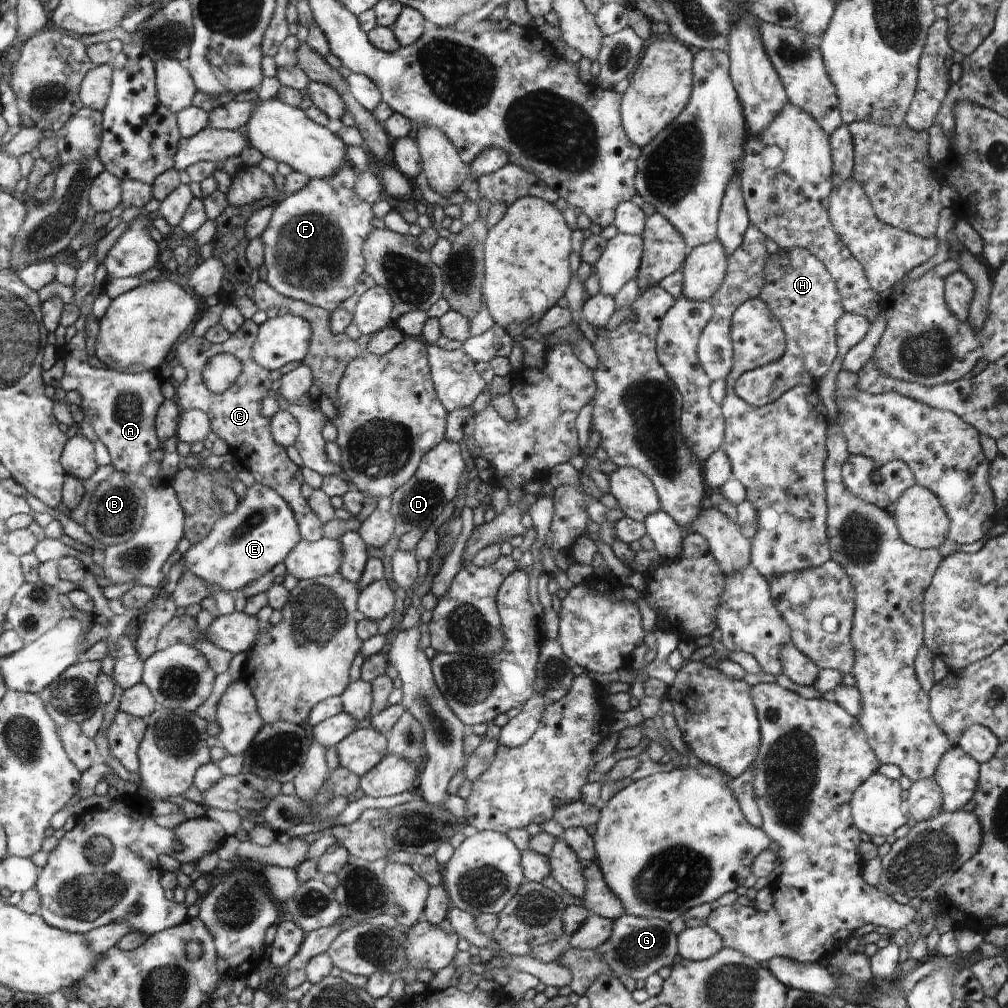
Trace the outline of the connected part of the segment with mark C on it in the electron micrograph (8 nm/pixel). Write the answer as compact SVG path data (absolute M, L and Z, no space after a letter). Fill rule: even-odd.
M246 318L240 329L230 334L228 340L221 344L212 344L206 338L194 335L184 340L184 343L180 344L176 350L176 363L184 367L188 375L181 385L177 385L176 394L172 400L181 410L199 409L206 413L211 418L212 432L236 448L236 452L234 452L236 458L252 474L255 483L272 488L291 506L294 516L298 518L302 539L318 541L323 539L324 523L316 516L311 504L306 504L300 494L300 488L304 482L303 472L300 472L300 468L286 456L283 446L270 436L271 422L268 422L268 418L262 418L262 414L260 414L260 406L262 406L260 400L266 398L268 386L272 386L273 382L270 382L270 378L268 378L269 371L264 370L251 358L252 346L255 344L258 332L259 326L250 318ZM221 353L234 354L242 362L242 372L226 392L214 394L206 388L206 384L202 380L202 368L212 356Z

